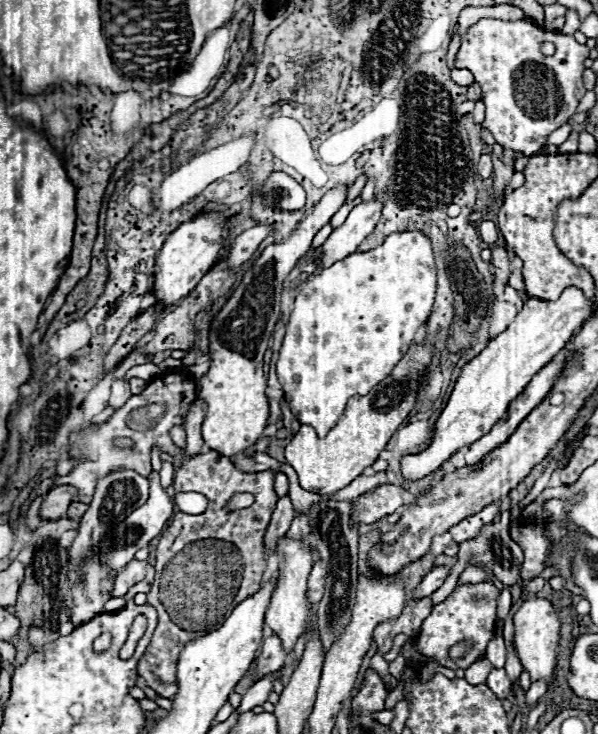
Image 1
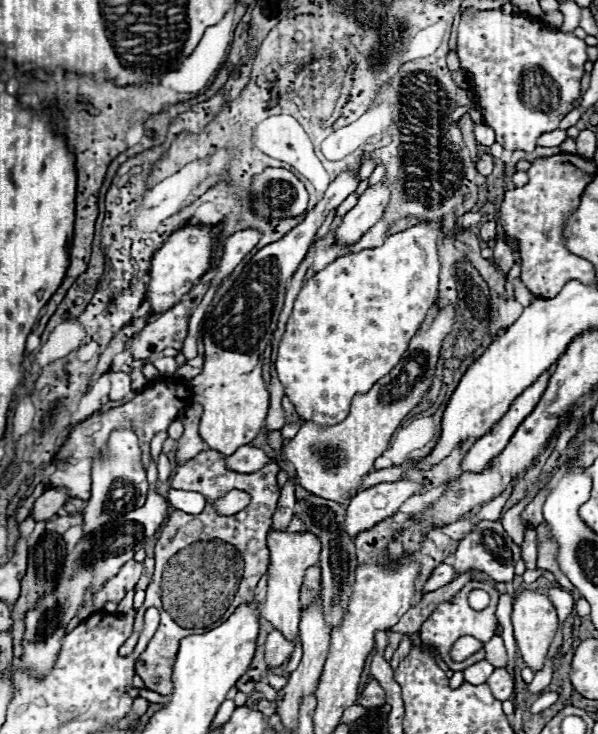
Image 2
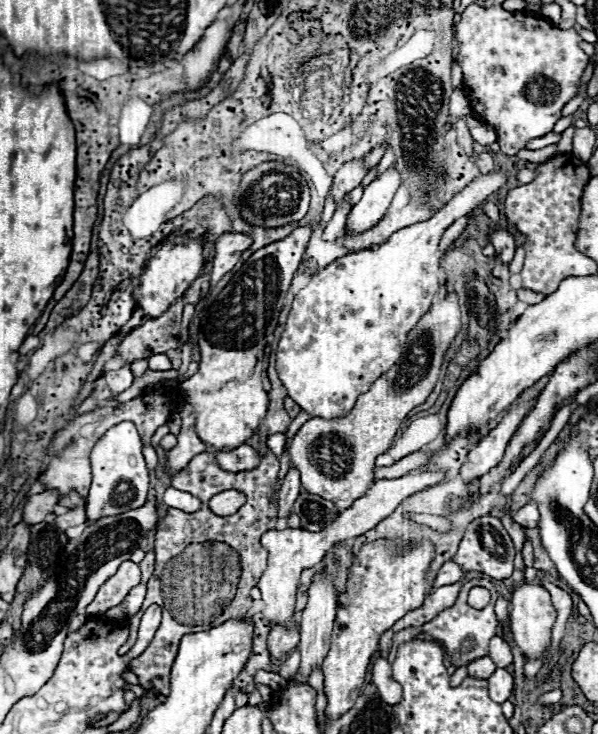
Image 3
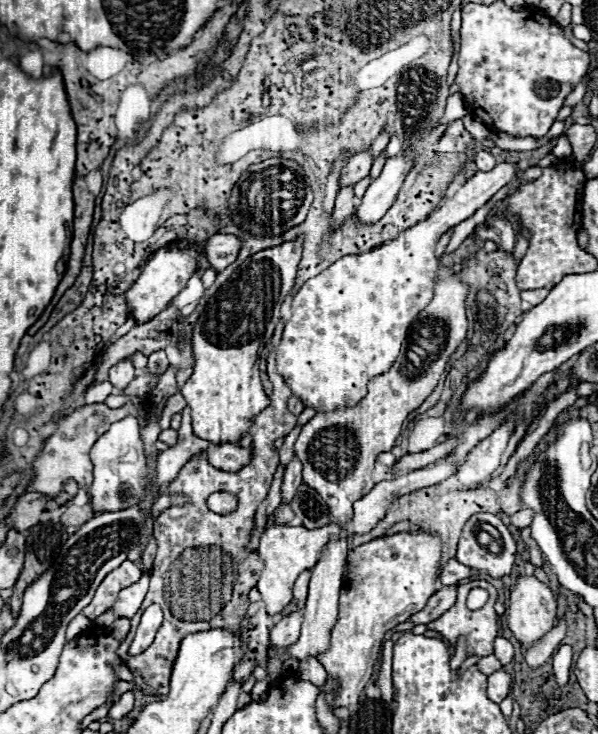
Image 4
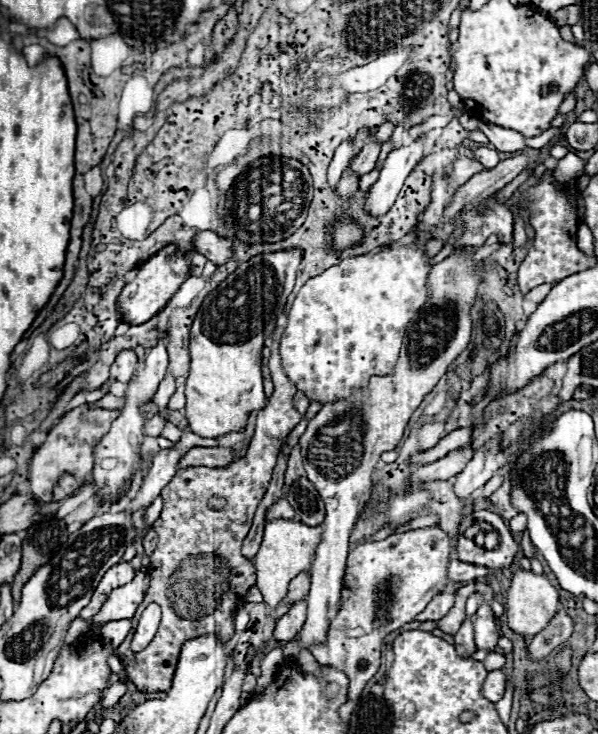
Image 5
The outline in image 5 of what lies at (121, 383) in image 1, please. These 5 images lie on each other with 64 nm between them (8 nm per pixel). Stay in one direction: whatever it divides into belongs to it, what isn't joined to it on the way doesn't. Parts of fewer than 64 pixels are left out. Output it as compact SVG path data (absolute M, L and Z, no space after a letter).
M122 350L122 352L116 356L116 360L114 360L112 368L110 368L110 376L116 378L118 382L124 382L124 384L126 384L126 382L134 376L136 366L138 366L138 356L136 356L136 352L134 352L134 350Z

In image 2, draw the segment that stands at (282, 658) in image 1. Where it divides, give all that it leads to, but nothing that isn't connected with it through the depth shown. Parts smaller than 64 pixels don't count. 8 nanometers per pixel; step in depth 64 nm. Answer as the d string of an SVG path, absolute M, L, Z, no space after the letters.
M272 630L266 638L266 644L264 644L264 648L266 648L264 658L266 658L268 668L282 666L288 660L288 656L292 654L294 644L296 644L296 640L288 640L288 638L282 636L282 632Z

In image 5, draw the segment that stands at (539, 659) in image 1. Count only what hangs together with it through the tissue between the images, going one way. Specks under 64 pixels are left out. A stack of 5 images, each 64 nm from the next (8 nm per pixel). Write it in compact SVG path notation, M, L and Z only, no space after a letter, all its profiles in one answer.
M518 570L514 572L508 594L506 594L508 626L522 636L534 636L552 620L552 616L558 610L558 604L560 604L558 590L552 586L546 574L534 574L532 570Z

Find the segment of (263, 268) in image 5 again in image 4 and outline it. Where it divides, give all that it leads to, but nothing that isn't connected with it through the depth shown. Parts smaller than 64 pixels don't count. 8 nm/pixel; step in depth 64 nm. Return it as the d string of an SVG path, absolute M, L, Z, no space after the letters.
M302 238L262 250L244 260L208 300L192 332L194 372L182 388L196 436L214 444L238 442L248 432L250 420L268 406L260 372L254 366L266 340L272 338L284 298L292 292L300 256Z

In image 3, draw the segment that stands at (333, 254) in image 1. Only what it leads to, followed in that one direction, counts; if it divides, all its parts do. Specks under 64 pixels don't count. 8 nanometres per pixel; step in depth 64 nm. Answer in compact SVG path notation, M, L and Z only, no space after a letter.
M390 166L384 174L380 174L372 184L364 188L364 196L360 198L358 204L352 206L348 214L346 230L358 234L378 224L378 220L386 214L398 186L400 186L400 172L394 166Z

